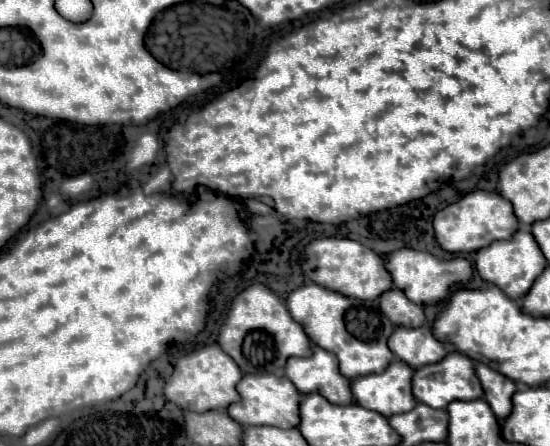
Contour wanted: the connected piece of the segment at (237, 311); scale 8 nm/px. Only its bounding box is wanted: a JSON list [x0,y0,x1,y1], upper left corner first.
[217,284,311,374]

